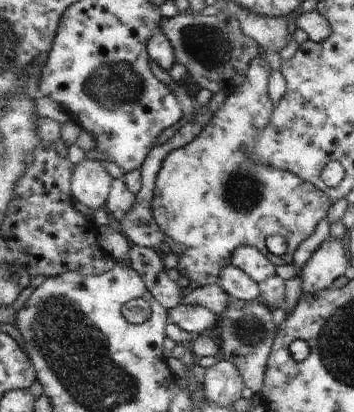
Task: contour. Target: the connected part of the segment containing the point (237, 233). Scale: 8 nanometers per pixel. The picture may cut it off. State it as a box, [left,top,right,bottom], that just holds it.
[152,55,334,286]

